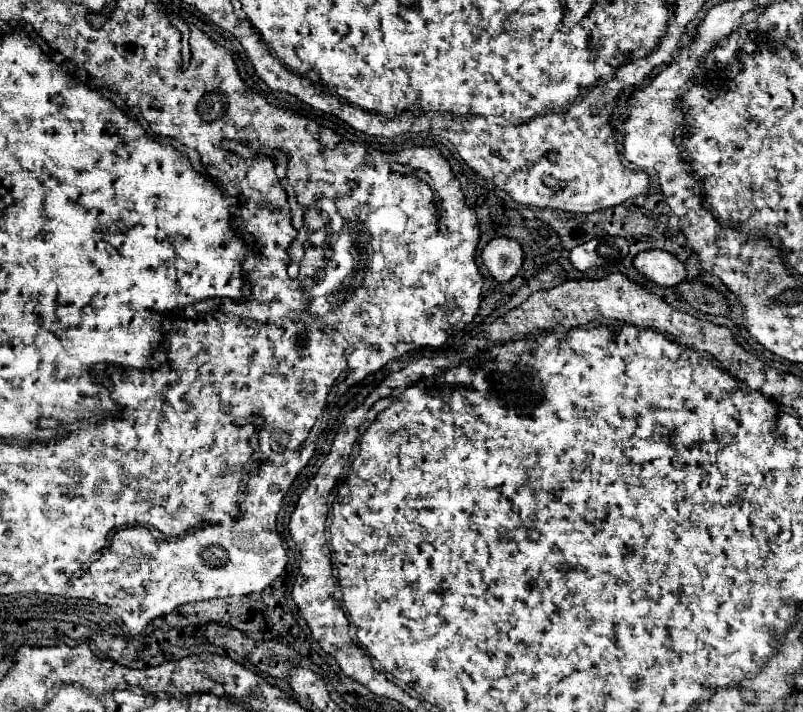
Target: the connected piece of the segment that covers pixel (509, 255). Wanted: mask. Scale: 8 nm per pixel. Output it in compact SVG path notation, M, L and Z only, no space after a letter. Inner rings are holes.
M496 237L482 249L482 259L490 275L496 281L506 283L520 271L524 263L524 251L522 245L514 239Z

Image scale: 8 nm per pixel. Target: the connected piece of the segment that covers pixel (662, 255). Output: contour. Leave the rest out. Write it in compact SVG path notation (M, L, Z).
M642 251L634 257L634 267L662 287L676 287L686 279L686 267L668 251Z

